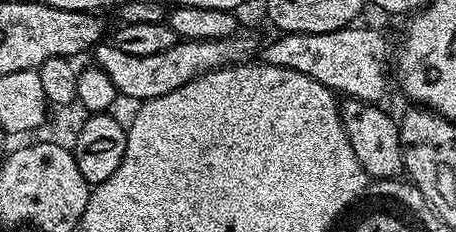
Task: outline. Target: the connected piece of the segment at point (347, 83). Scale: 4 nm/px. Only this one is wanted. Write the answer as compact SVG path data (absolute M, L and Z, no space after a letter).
M359 26L319 34L283 33L269 45L264 44L257 57L264 62L264 66L278 70L291 68L295 72L305 73L338 94L376 104L382 102L387 79L389 83L388 74L387 77L385 75L387 41L381 32Z

